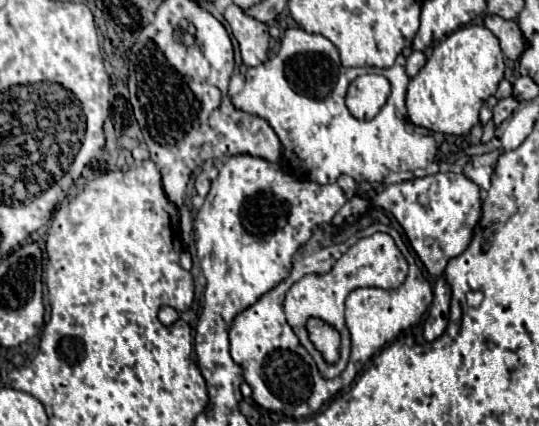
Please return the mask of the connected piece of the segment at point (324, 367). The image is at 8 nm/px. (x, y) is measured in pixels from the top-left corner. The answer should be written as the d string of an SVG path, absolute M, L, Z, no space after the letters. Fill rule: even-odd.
M345 338L345 340L343 340L341 358L339 358L339 362L337 362L337 364L329 366L329 364L325 364L325 360L323 360L323 358L315 358L315 364L317 364L317 368L319 368L319 372L321 372L321 376L323 376L323 378L335 378L335 376L339 376L339 374L345 370L347 360L349 360L349 342L347 342L347 338Z

